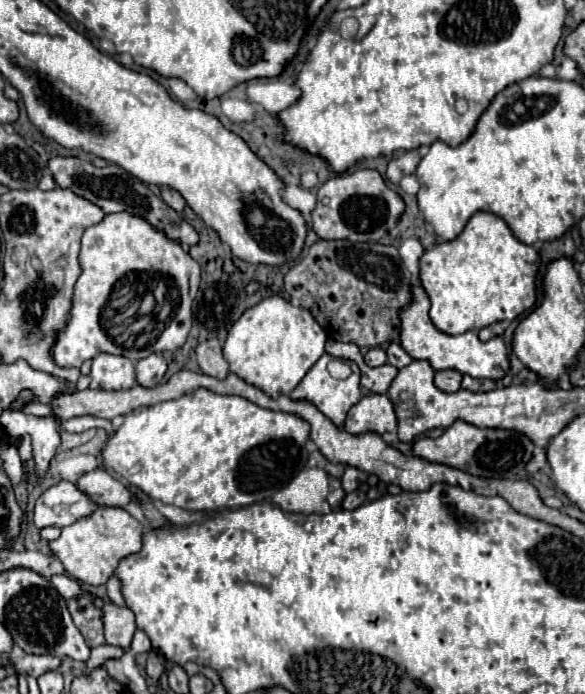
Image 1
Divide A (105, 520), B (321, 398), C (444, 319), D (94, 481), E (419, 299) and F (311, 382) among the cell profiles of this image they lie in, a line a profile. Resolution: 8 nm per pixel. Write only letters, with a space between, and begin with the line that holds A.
A
B F
C
D
E

